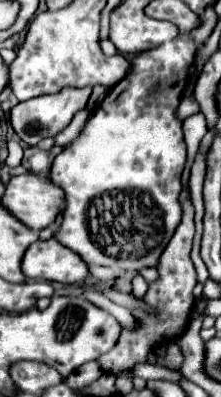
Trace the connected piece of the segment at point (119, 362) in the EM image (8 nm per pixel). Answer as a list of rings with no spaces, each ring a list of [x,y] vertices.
[[[184,187],[182,193],[180,193],[180,205],[182,205],[182,221],[176,227],[174,237],[170,239],[168,247],[164,249],[164,253],[160,257],[160,267],[158,267],[160,279],[150,285],[150,289],[144,297],[144,301],[154,307],[154,313],[146,315],[146,313],[134,311],[134,317],[142,323],[140,329],[138,331],[126,331],[124,329],[118,343],[116,343],[116,347],[110,353],[106,353],[98,359],[106,373],[128,371],[128,369],[132,369],[134,363],[146,361],[146,355],[152,351],[152,347],[156,343],[178,337],[188,325],[188,315],[190,315],[192,303],[194,303],[192,289],[196,287],[196,271],[194,271],[194,265],[192,265],[192,259],[190,259],[192,239],[194,239],[194,205],[192,205],[188,187]]]

